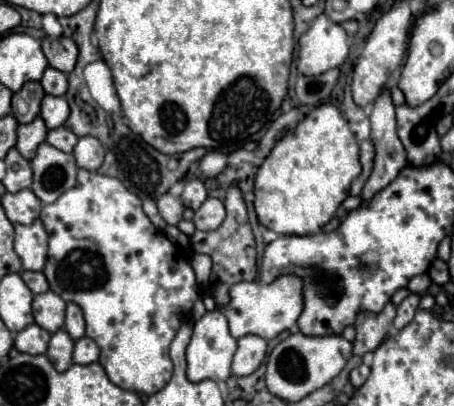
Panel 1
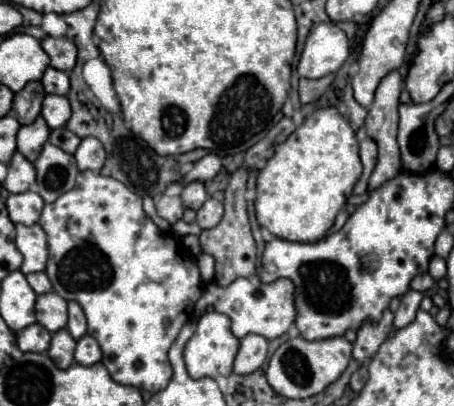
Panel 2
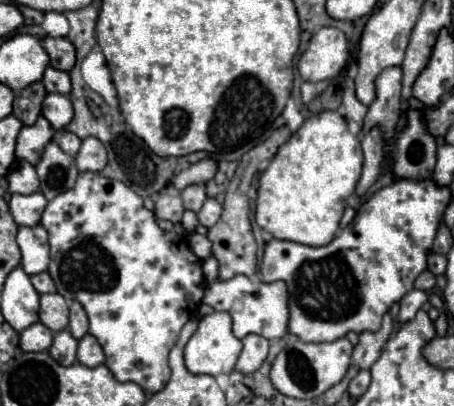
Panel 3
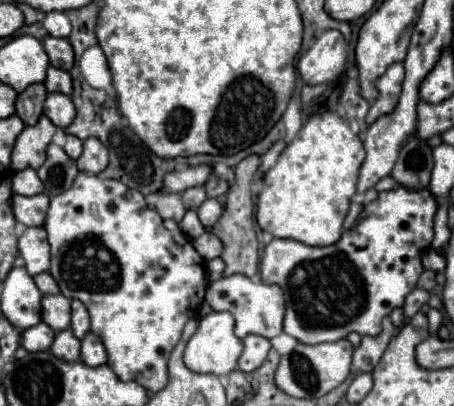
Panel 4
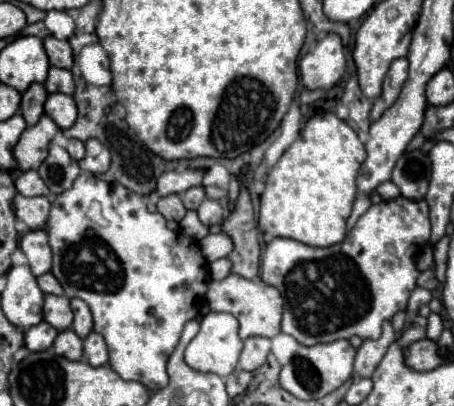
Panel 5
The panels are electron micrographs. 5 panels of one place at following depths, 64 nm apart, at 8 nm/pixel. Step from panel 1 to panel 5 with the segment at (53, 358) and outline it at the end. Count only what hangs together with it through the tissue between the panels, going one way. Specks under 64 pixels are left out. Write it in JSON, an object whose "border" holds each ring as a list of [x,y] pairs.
{"border":[[[62,330],[58,332],[58,338],[54,340],[54,352],[58,356],[66,356],[68,360],[82,360],[84,352],[82,352],[82,338],[76,336],[74,330]]]}

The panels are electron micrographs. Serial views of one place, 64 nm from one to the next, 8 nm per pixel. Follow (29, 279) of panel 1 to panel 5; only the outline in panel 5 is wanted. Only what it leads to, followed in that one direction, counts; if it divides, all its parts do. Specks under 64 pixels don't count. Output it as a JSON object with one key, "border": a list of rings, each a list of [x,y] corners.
{"border":[[[46,272],[46,274],[42,274],[40,278],[38,278],[38,286],[40,286],[40,290],[42,292],[46,292],[46,294],[64,294],[64,290],[62,290],[62,286],[60,286],[60,282],[54,278],[54,274],[52,272]]]}

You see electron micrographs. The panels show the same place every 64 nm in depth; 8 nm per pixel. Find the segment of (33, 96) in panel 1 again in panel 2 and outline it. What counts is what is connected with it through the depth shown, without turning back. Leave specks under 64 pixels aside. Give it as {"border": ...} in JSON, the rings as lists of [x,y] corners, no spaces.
{"border":[[[28,82],[26,88],[16,94],[16,106],[14,106],[16,120],[20,120],[20,124],[32,124],[40,114],[44,96],[46,92],[40,82]]]}

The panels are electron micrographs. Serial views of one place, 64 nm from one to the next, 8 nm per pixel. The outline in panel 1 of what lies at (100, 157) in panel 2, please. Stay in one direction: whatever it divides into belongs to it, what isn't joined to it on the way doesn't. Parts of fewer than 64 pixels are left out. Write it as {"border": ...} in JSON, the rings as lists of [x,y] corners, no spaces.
{"border":[[[82,136],[74,148],[74,158],[78,162],[78,168],[98,170],[104,160],[104,148],[98,138]]]}

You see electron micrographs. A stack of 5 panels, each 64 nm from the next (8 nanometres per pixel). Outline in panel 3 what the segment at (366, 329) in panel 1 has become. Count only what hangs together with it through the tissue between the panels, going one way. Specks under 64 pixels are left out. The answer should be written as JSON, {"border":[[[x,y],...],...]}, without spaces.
{"border":[[[386,314],[382,320],[382,328],[378,332],[362,332],[358,346],[352,352],[352,364],[356,368],[370,368],[380,358],[380,352],[386,340],[390,338],[392,330],[394,330],[394,322],[390,314]]]}

